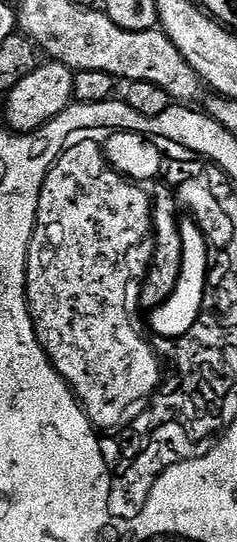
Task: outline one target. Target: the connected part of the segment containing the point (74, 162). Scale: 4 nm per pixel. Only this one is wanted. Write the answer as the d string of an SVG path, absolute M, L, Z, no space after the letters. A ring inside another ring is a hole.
M89 137L81 143L83 144L82 147L81 144L73 146L73 148L71 149L71 157L65 157L64 162L61 163L61 166L57 167L56 170L52 170L52 172L48 173L47 177L45 178L45 184L43 185L41 196L39 197L39 209L37 210L37 228L33 230L33 240L31 240L31 242L29 243L29 265L25 268L25 293L29 305L29 317L33 321L33 328L37 331L37 339L41 343L41 348L45 350L45 356L47 356L48 359L53 362L53 369L58 372L60 378L64 380L69 390L79 397L81 408L87 413L87 417L91 421L95 421L99 424L112 424L117 423L120 415L131 411L133 400L152 395L158 390L158 388L162 386L163 372L161 373L161 365L163 367L163 363L162 360L159 358L159 355L156 355L156 353L153 352L151 348L149 348L148 341L145 340L144 337L141 336L135 328L133 328L133 315L135 313L135 310L137 310L139 307L139 297L141 295L143 281L147 275L147 267L153 255L153 245L151 242L149 242L149 239L151 237L151 227L153 225L153 207L151 204L149 204L148 193L145 192L143 188L141 188L144 186L134 185L132 182L130 182L128 178L126 178L125 175L122 174L120 170L115 169L115 171L112 171L112 169L109 168L109 163L107 160L105 160L105 155L103 152L101 152L101 147L99 144L96 143L96 141L96 138Z

